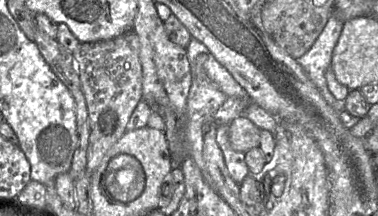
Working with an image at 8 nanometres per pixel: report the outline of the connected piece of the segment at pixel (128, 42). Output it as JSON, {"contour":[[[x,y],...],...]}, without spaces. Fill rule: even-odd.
{"contour":[[[131,30],[109,40],[81,43],[73,52],[88,108],[89,144],[86,173],[92,174],[108,150],[126,132],[128,121],[142,100],[143,72],[140,40]]]}

